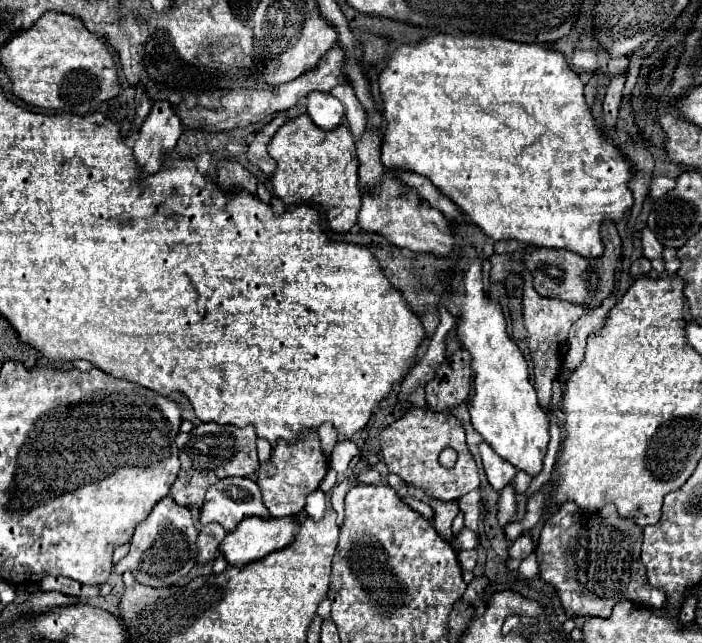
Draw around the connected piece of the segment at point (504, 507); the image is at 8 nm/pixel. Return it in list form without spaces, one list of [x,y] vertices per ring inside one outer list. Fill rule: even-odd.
[[[507,485],[503,491],[501,491],[501,499],[499,499],[499,523],[501,527],[505,527],[509,521],[513,521],[513,515],[515,515],[515,491],[513,491],[513,485]]]

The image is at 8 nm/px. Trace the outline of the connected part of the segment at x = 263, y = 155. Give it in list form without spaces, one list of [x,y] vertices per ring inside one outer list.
[[[277,115],[277,117],[275,117],[271,123],[267,123],[259,133],[255,133],[253,141],[247,145],[247,159],[249,159],[253,165],[257,165],[267,177],[273,175],[273,171],[275,171],[275,167],[277,167],[275,159],[271,159],[269,153],[267,153],[267,143],[269,143],[269,139],[275,135],[275,131],[277,131],[285,121],[287,121],[287,119],[285,119],[283,115]]]

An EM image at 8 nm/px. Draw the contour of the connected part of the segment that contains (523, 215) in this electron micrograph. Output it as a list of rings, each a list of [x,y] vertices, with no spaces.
[[[432,31],[417,45],[401,45],[397,47],[387,67],[379,73],[379,91],[383,97],[383,117],[387,127],[383,131],[383,145],[381,145],[381,161],[387,169],[403,169],[425,175],[431,183],[457,207],[469,215],[469,219],[483,229],[487,237],[493,241],[501,239],[515,239],[525,245],[535,247],[551,247],[551,249],[569,249],[587,259],[595,259],[603,255],[603,241],[601,241],[601,223],[605,221],[621,221],[633,207],[633,195],[629,189],[629,181],[633,177],[633,165],[621,155],[621,151],[605,137],[601,125],[595,121],[591,107],[583,95],[583,81],[573,73],[565,61],[565,55],[555,51],[545,43],[517,43],[503,37],[493,35],[475,35],[475,33],[457,32],[441,33]]]

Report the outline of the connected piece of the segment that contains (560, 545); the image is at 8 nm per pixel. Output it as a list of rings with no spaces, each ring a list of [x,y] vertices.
[[[569,501],[569,503],[563,503],[563,507],[559,507],[559,511],[547,519],[535,553],[539,561],[539,573],[547,583],[551,583],[557,589],[567,617],[577,617],[577,615],[607,617],[619,601],[633,601],[633,603],[637,601],[639,605],[645,605],[651,609],[661,609],[665,603],[665,597],[663,597],[665,593],[649,585],[645,567],[639,559],[641,543],[643,543],[643,529],[633,519],[623,519],[617,513],[615,505],[607,503],[597,513],[587,515],[581,509],[577,509],[573,501]]]

